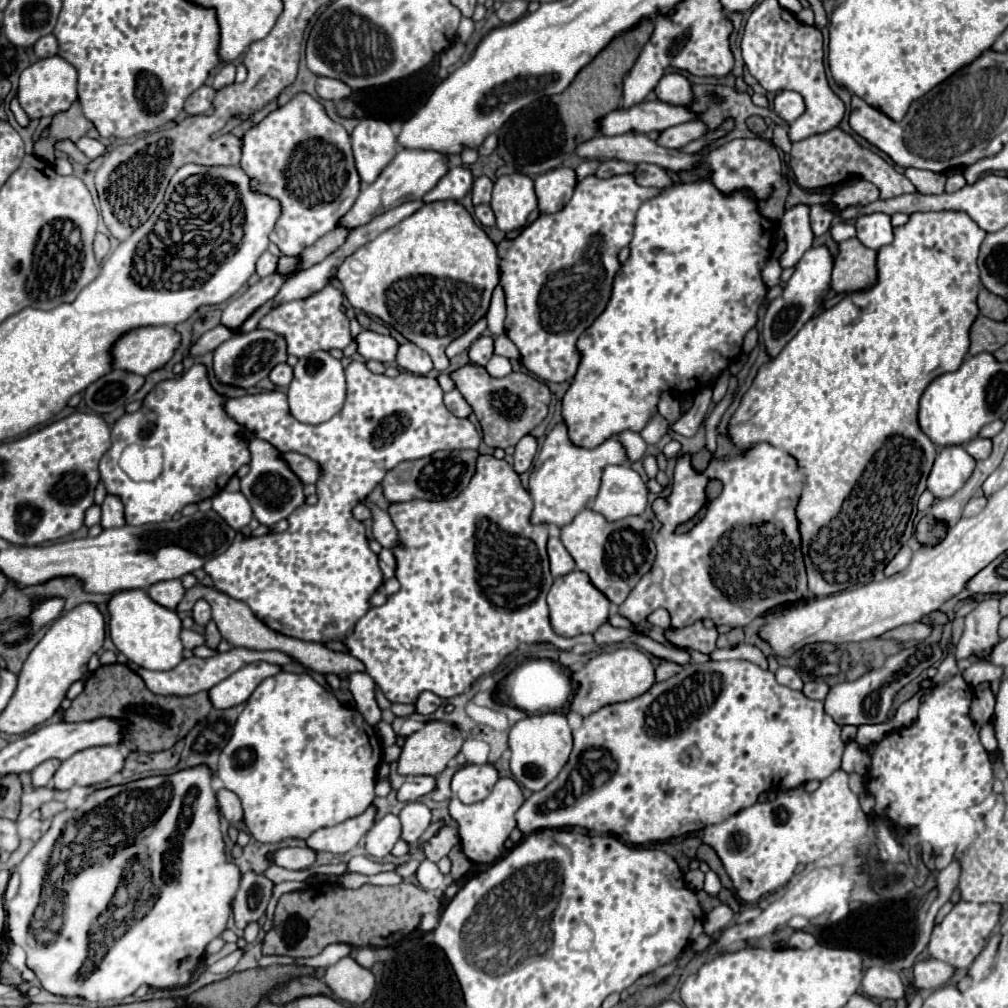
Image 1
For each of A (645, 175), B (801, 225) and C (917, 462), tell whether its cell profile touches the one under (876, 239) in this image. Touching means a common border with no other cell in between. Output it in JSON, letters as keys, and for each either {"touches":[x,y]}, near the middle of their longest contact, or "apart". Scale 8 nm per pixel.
{"A":"apart","B":"apart","C":{"touches":[889,242]}}

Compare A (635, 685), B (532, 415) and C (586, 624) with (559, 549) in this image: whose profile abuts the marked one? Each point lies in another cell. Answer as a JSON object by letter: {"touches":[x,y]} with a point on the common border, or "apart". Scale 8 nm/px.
{"A":"apart","B":"apart","C":{"touches":[565,574]}}

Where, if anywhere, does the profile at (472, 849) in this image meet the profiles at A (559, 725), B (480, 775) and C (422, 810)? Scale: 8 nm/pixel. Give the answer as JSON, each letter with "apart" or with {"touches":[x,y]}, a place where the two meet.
{"A":{"touches":[518,783]},"B":{"touches":[479,800]},"C":"apart"}

